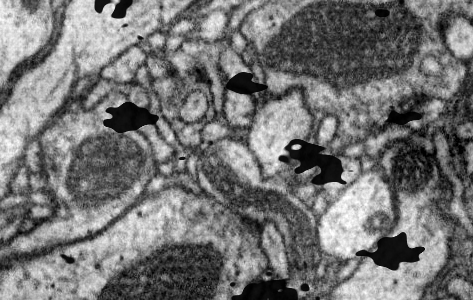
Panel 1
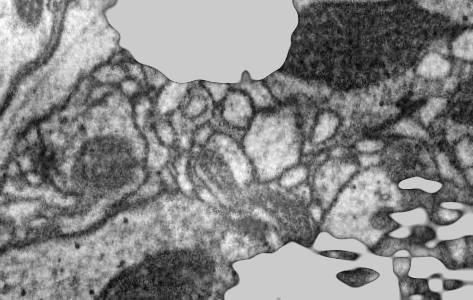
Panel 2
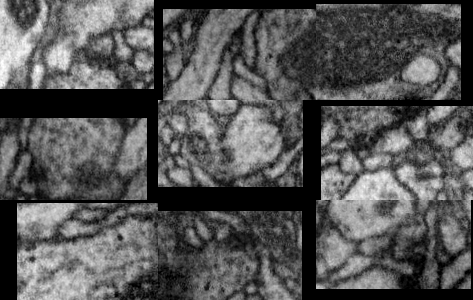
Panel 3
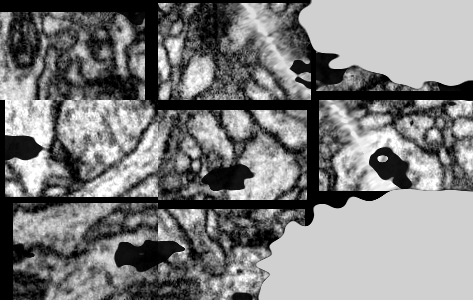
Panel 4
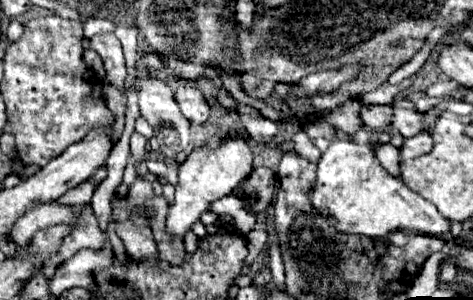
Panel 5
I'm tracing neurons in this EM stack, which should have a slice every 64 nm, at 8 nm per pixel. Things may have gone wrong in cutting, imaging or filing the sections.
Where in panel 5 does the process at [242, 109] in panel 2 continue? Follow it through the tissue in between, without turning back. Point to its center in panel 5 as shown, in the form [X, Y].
[191, 100]

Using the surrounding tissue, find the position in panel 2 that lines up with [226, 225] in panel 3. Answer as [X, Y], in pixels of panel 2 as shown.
[240, 214]

